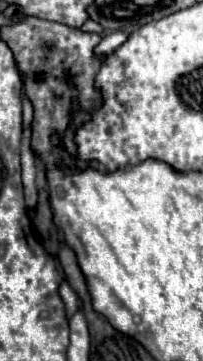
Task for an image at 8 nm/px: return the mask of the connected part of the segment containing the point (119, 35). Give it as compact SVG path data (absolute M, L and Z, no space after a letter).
M113 32L105 36L95 48L95 54L111 54L113 50L117 50L117 46L121 46L121 42L125 42L125 38L129 38L127 32Z

